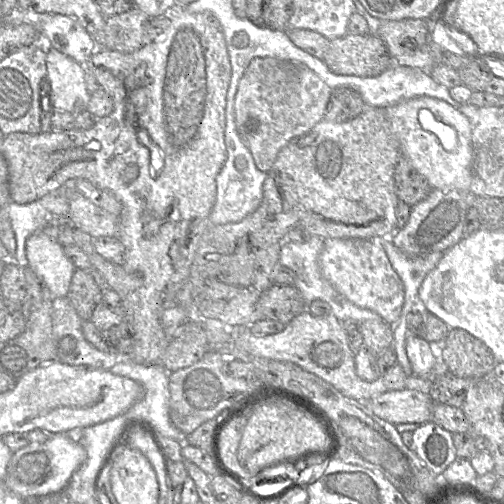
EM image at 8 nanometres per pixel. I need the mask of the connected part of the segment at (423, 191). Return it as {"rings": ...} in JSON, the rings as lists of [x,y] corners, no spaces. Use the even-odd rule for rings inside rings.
{"rings":[[[404,155],[395,167],[394,185],[398,199],[411,207],[424,200],[433,189]]]}

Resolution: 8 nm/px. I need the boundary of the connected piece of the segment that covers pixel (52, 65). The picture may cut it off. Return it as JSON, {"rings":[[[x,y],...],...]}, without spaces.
{"rings":[[[48,47],[46,50],[47,77],[51,84],[51,102],[55,110],[78,112],[87,110],[91,93],[85,82],[85,67],[62,52]]]}

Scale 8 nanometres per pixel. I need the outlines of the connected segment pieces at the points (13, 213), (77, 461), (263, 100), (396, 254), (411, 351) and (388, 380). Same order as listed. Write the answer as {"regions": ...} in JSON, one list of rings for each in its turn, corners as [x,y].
{"regions":[[[[39,200],[28,204],[18,204],[14,201],[9,201],[8,213],[16,239],[16,252],[12,256],[12,260],[22,268],[28,268],[27,239],[48,225],[51,219],[68,219],[67,217],[50,215]]],[[[77,433],[50,434],[46,442],[30,443],[12,454],[7,465],[5,484],[21,499],[59,492],[67,486],[86,457],[86,450],[78,440]]],[[[272,57],[254,58],[239,81],[234,110],[238,133],[249,148],[255,164],[263,172],[269,172],[279,151],[293,138],[312,129],[325,117],[331,88],[306,65]]],[[[390,237],[372,238],[372,239],[362,239],[362,240],[377,240],[380,246],[384,249],[387,257],[401,279],[404,286],[405,299],[400,317],[397,321],[406,321],[407,315],[413,311],[421,311],[421,300],[419,298],[419,288],[426,277],[426,275],[433,270],[438,264],[439,260],[442,258],[444,252],[434,252],[423,257],[410,257],[398,249]]],[[[409,334],[406,338],[405,349],[415,375],[430,374],[439,363],[438,348],[423,337]]],[[[304,310],[282,331],[262,337],[252,334],[250,326],[246,325],[230,327],[230,333],[236,345],[250,356],[291,362],[328,382],[344,396],[357,401],[368,401],[384,392],[406,388],[407,375],[398,363],[375,381],[367,382],[358,377],[355,370],[355,353],[349,346],[342,322],[331,312],[316,316]]]]}

